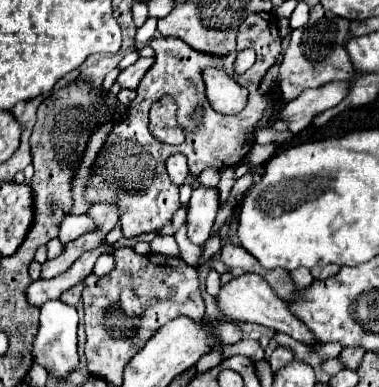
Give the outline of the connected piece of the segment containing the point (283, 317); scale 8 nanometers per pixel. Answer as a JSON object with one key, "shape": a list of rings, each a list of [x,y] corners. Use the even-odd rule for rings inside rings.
{"shape":[[[243,274],[239,278],[233,278],[231,282],[223,284],[219,296],[217,296],[217,302],[219,302],[219,310],[233,318],[233,320],[243,320],[243,322],[257,322],[257,324],[263,324],[271,330],[277,330],[277,332],[285,332],[289,334],[291,338],[295,338],[297,342],[305,344],[305,346],[317,346],[319,342],[313,342],[313,334],[309,334],[309,328],[289,310],[289,304],[285,300],[281,300],[273,288],[259,276],[259,274]]]}

